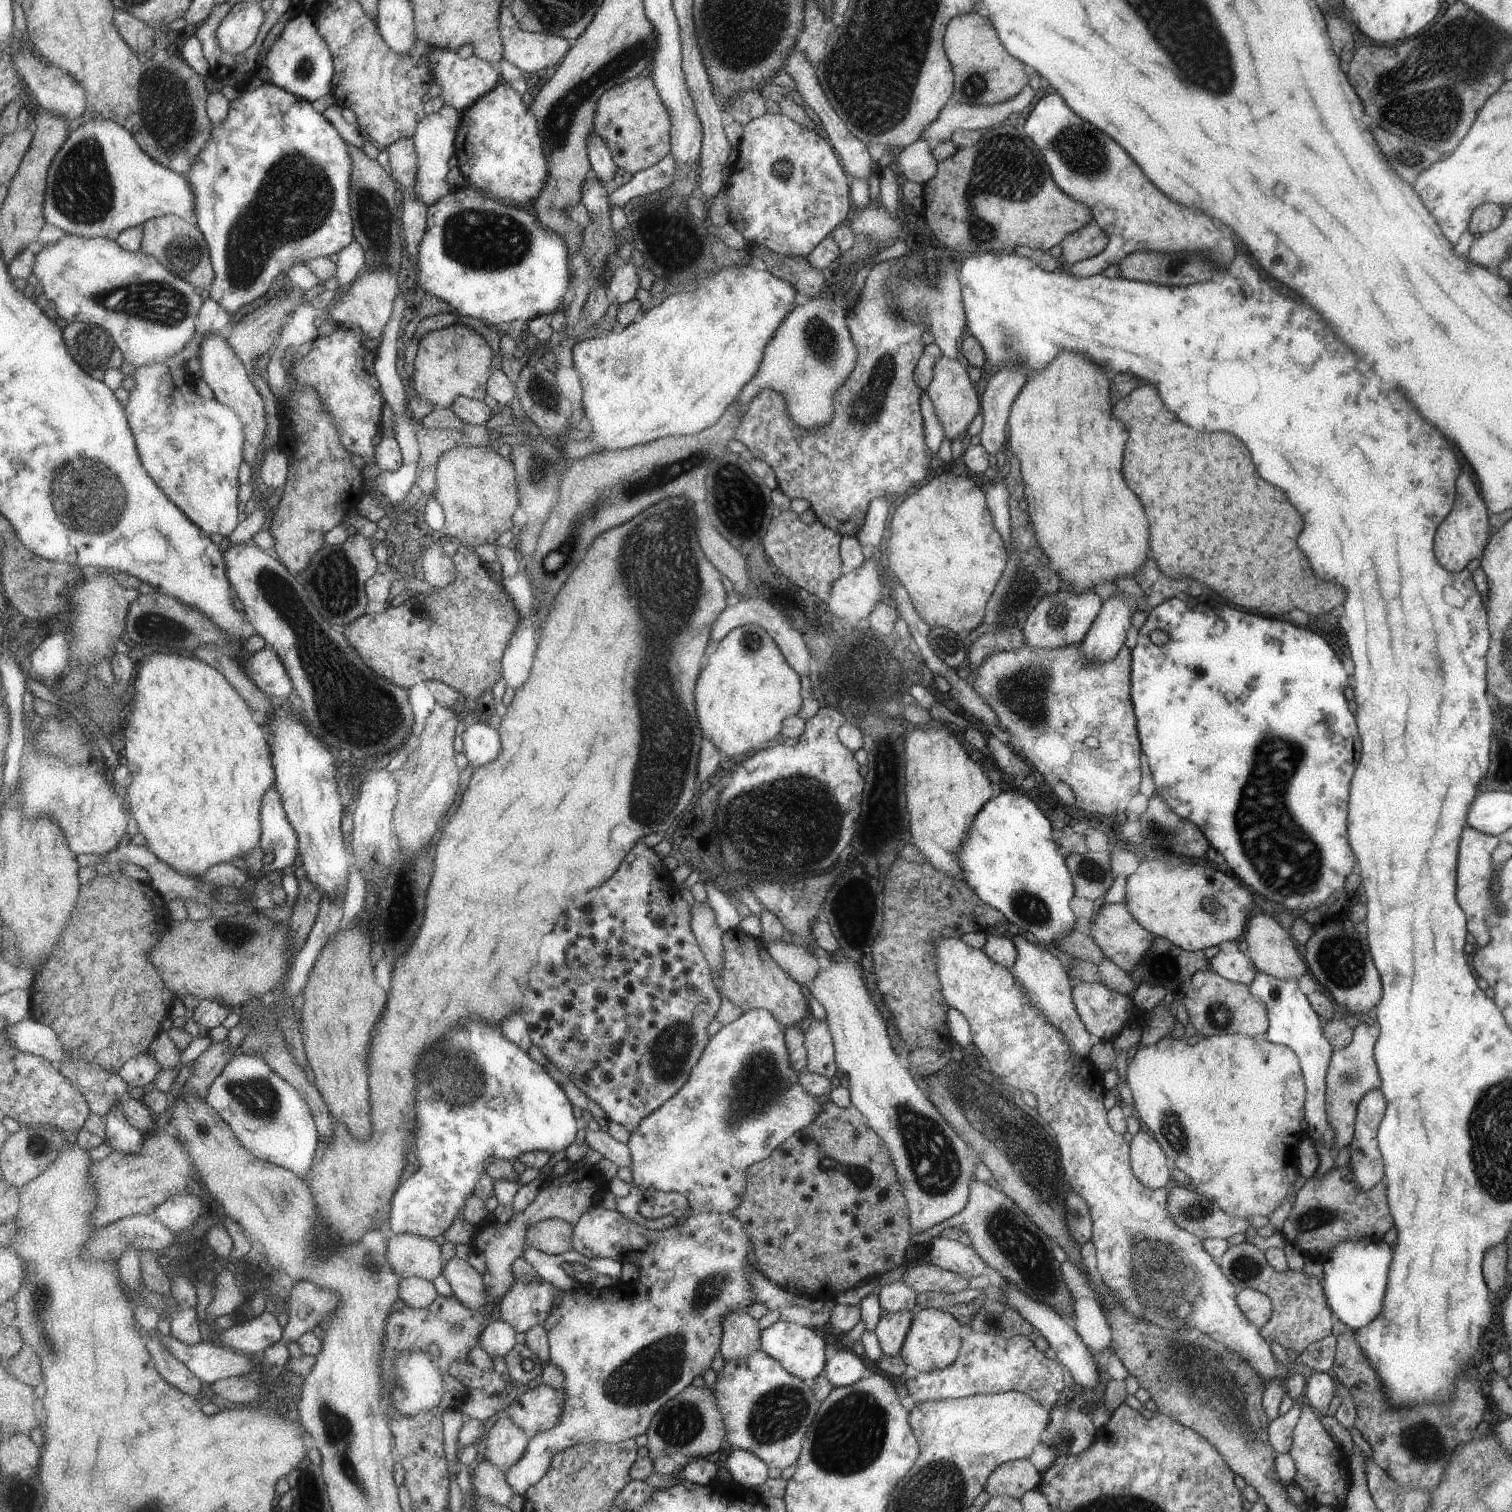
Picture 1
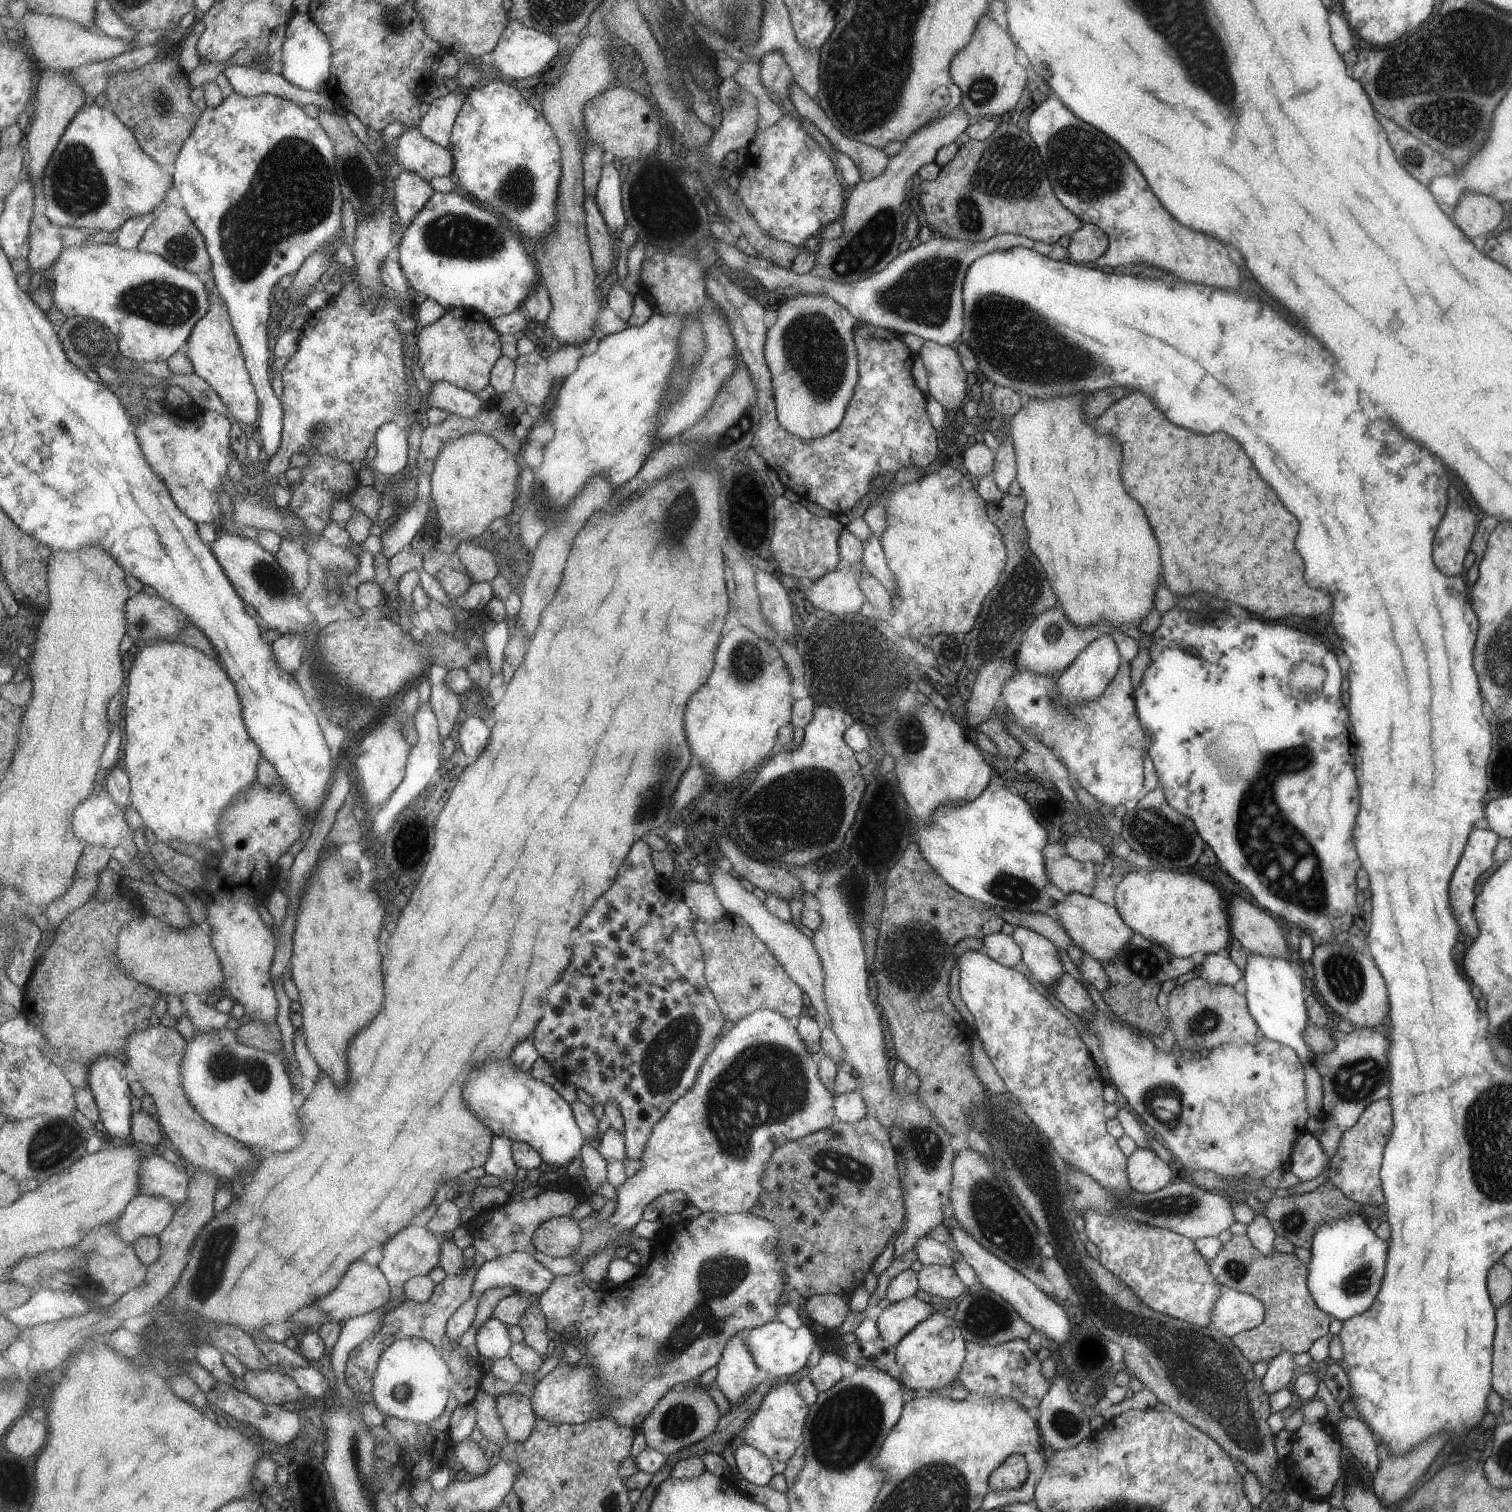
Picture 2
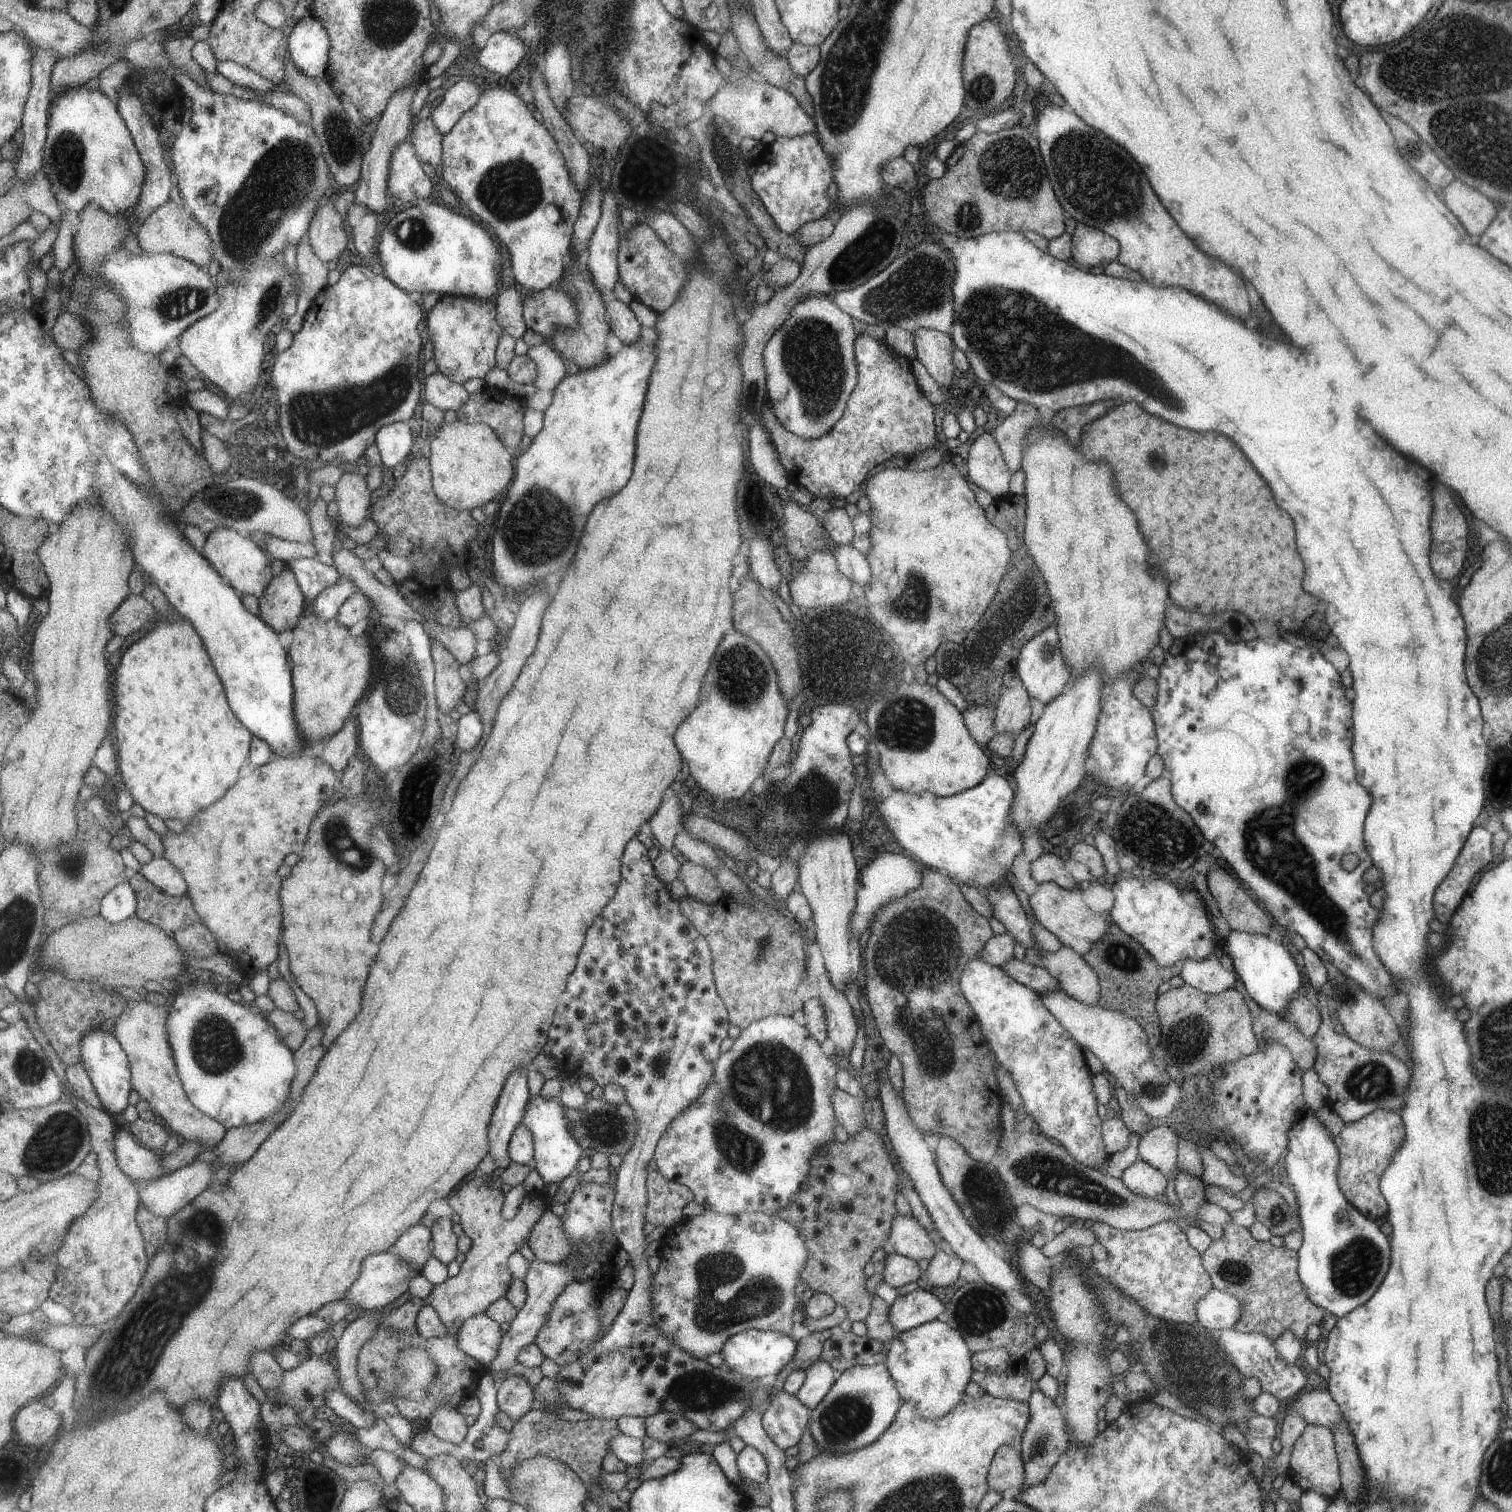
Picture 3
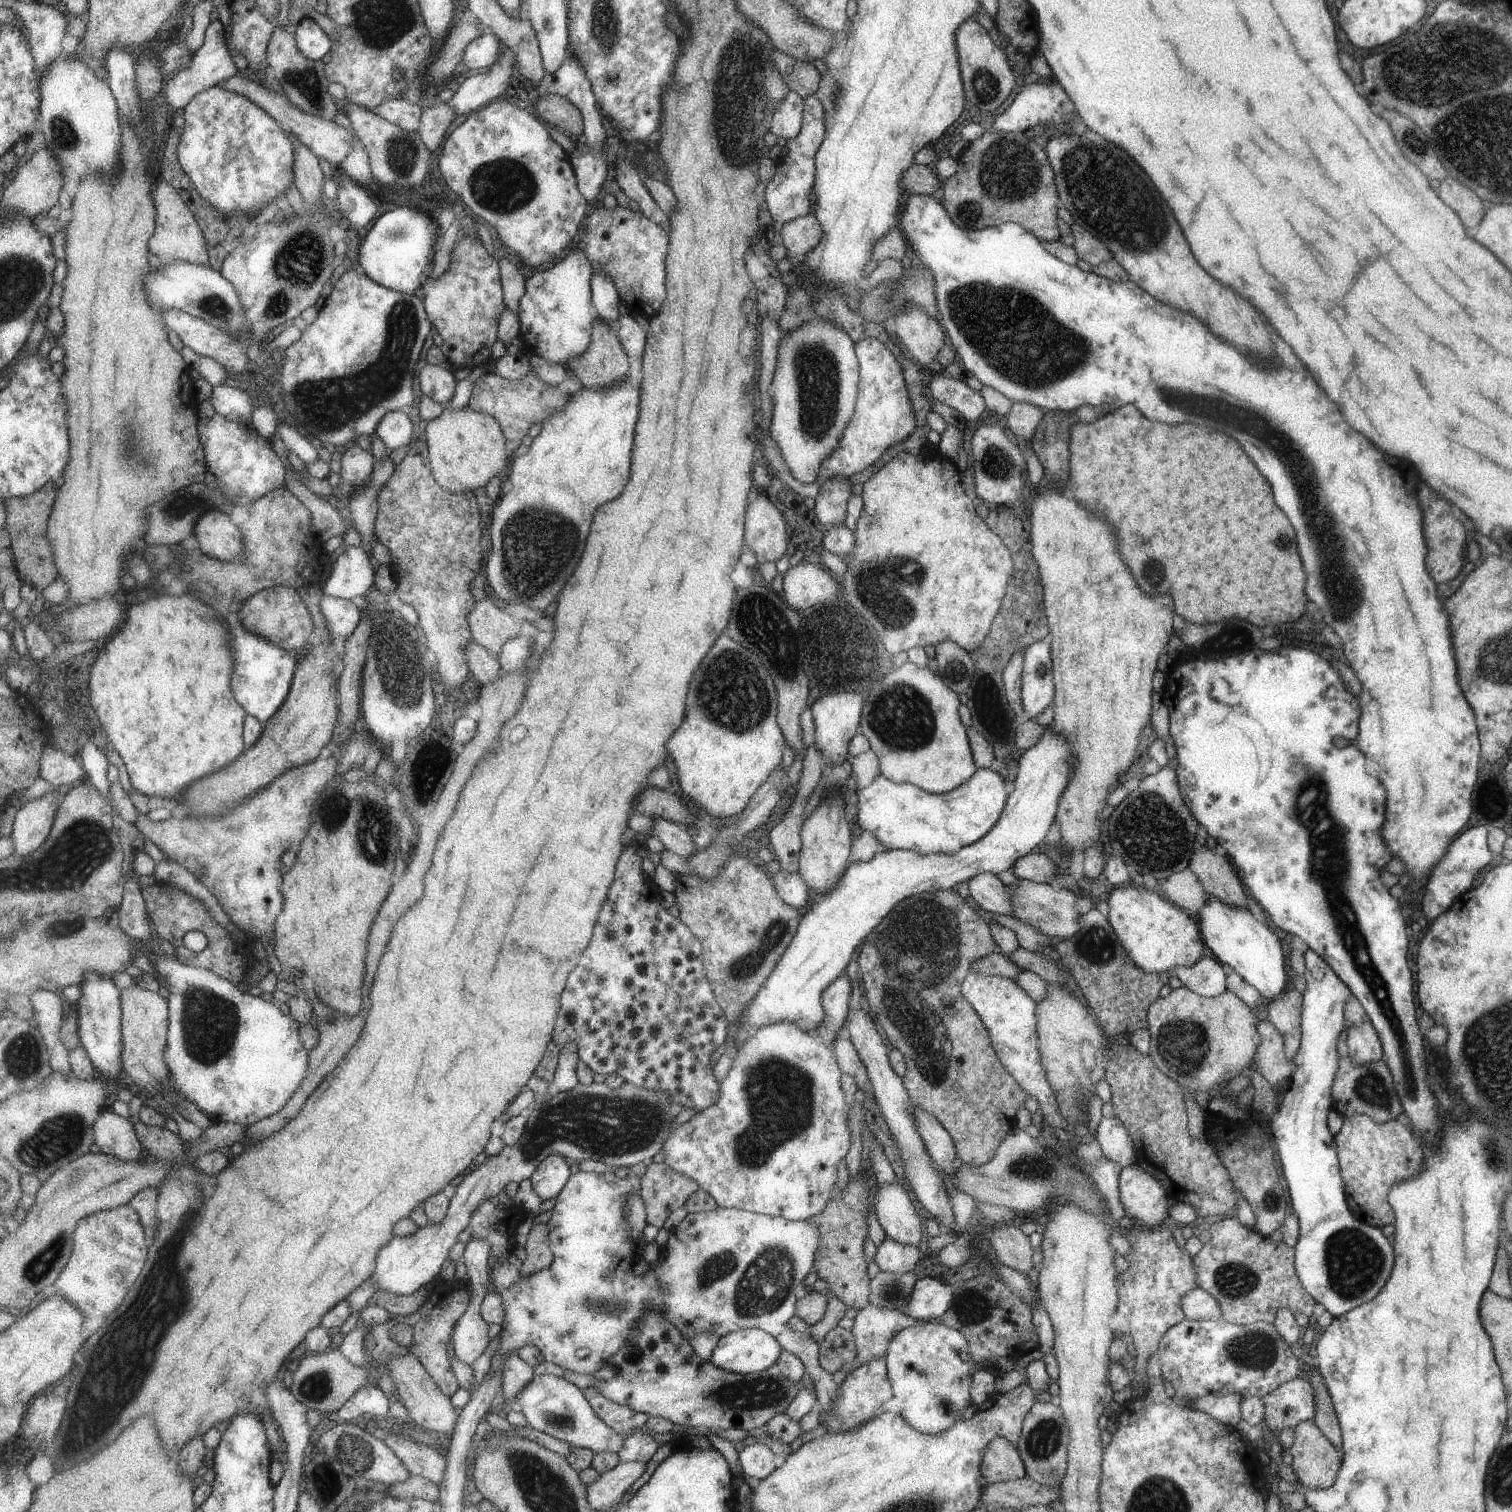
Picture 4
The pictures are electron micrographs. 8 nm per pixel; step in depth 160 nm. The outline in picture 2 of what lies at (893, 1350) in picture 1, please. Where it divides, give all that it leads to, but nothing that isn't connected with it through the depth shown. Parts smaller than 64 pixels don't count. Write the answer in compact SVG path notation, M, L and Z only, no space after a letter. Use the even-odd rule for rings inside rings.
M914 1294L890 1303L881 1309L877 1316L878 1336L887 1344L895 1346L916 1324L927 1319L932 1312L931 1305L919 1300Z

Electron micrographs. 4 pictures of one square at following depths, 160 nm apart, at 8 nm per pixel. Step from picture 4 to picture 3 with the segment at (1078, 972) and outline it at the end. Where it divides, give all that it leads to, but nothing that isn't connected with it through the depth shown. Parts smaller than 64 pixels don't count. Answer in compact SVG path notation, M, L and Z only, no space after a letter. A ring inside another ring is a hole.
M1113 921L1108 922L1106 933L1103 933L1091 948L1082 954L1082 957L1096 972L1098 978L1097 1006L1133 1017L1144 1029L1151 1050L1155 1049L1160 1039L1159 1021L1154 1007L1154 1001L1157 998L1156 988L1162 982L1180 973L1179 964L1173 964L1171 967L1157 967L1144 948L1121 932Z

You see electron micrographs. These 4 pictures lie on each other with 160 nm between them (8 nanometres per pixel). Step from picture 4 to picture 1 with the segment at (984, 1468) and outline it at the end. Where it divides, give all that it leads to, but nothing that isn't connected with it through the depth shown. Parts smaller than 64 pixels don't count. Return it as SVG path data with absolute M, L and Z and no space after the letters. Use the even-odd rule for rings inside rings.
M1029 1458L1005 1461L989 1473L984 1491L989 1495L1005 1495L1019 1499L1039 1482L1039 1472Z

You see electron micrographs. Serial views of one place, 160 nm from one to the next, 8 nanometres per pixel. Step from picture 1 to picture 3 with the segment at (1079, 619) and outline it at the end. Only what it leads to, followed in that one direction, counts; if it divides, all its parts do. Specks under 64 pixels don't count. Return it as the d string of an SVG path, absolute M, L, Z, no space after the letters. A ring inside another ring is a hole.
M1054 624L1024 644L1014 668L1028 696L1037 698L1041 704L1046 705L1064 692L1065 686L1069 683L1070 672L1068 665L1064 663L1064 657L1061 656L1059 636Z

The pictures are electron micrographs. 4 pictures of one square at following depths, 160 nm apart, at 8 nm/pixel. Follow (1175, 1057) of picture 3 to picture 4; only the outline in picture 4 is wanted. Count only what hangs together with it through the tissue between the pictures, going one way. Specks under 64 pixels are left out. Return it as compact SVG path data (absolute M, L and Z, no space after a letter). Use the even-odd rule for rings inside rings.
M1187 987L1170 990L1164 998L1149 1005L1146 1029L1151 1035L1148 1056L1171 1080L1192 1090L1219 1087L1241 1075L1260 1046L1260 1033L1255 1030L1255 1016L1248 1005L1231 991L1214 997L1202 997Z

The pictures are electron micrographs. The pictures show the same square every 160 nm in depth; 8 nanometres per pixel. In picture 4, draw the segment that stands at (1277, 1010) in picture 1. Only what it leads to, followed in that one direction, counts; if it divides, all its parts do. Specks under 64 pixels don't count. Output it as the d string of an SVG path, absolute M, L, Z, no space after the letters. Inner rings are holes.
M1207 895L1198 912L1198 923L1208 953L1223 966L1231 966L1246 983L1254 986L1260 995L1274 999L1283 990L1283 986L1287 986L1286 962L1283 962L1277 936L1267 926L1257 922L1245 907L1232 907L1217 897Z

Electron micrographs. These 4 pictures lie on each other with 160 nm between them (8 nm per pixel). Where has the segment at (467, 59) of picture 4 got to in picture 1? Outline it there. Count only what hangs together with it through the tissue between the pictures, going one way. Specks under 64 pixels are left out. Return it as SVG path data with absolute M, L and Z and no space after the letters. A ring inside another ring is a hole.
M503 6L500 14L500 36L504 43L504 64L511 69L518 69L525 74L557 66L571 48L566 38L545 33L532 33L521 29L514 11L510 6Z

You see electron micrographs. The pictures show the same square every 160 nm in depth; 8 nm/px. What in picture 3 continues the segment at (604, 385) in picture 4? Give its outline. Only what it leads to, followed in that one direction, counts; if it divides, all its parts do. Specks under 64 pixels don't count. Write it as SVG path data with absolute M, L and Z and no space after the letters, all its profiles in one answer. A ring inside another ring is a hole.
M571 250L567 258L566 271L557 287L567 291L576 300L578 313L580 314L580 326L577 331L563 331L561 326L556 336L553 337L556 350L563 358L576 364L579 370L586 371L603 364L610 357L609 348L607 348L607 338L609 338L609 332L612 331L612 326L608 316L608 300L598 287L592 283L586 255L584 255L584 259L577 259Z

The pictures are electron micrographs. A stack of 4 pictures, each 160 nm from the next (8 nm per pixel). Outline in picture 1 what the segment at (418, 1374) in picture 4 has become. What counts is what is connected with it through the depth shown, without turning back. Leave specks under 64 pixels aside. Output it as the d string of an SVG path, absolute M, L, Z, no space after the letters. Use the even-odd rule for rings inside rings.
M487 1459L481 1461L471 1475L471 1486L479 1496L488 1498L490 1504L496 1502L505 1510L516 1494L508 1483L506 1470Z

